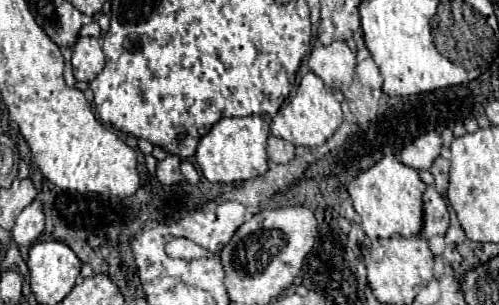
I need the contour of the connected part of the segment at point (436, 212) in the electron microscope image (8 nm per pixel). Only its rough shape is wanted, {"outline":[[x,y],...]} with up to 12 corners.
{"outline":[[431,184],[423,194],[421,238],[445,234],[447,200]]}

